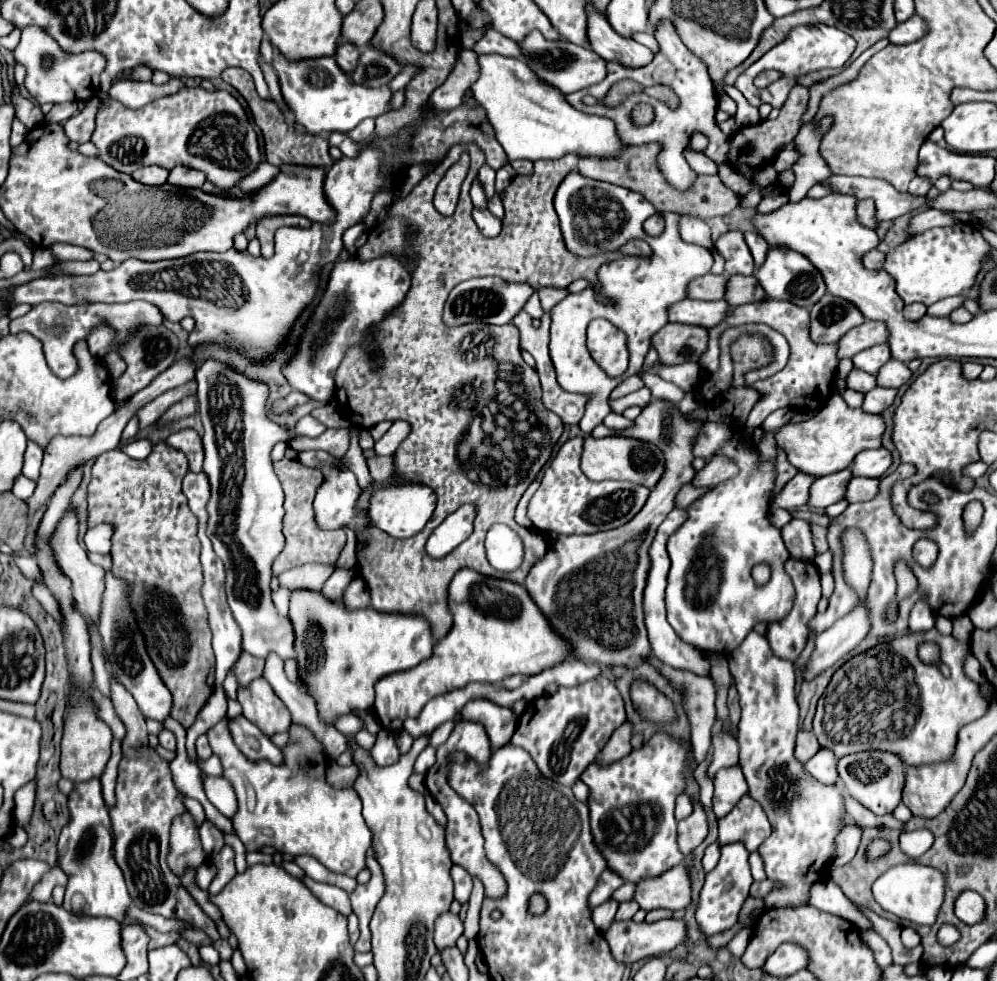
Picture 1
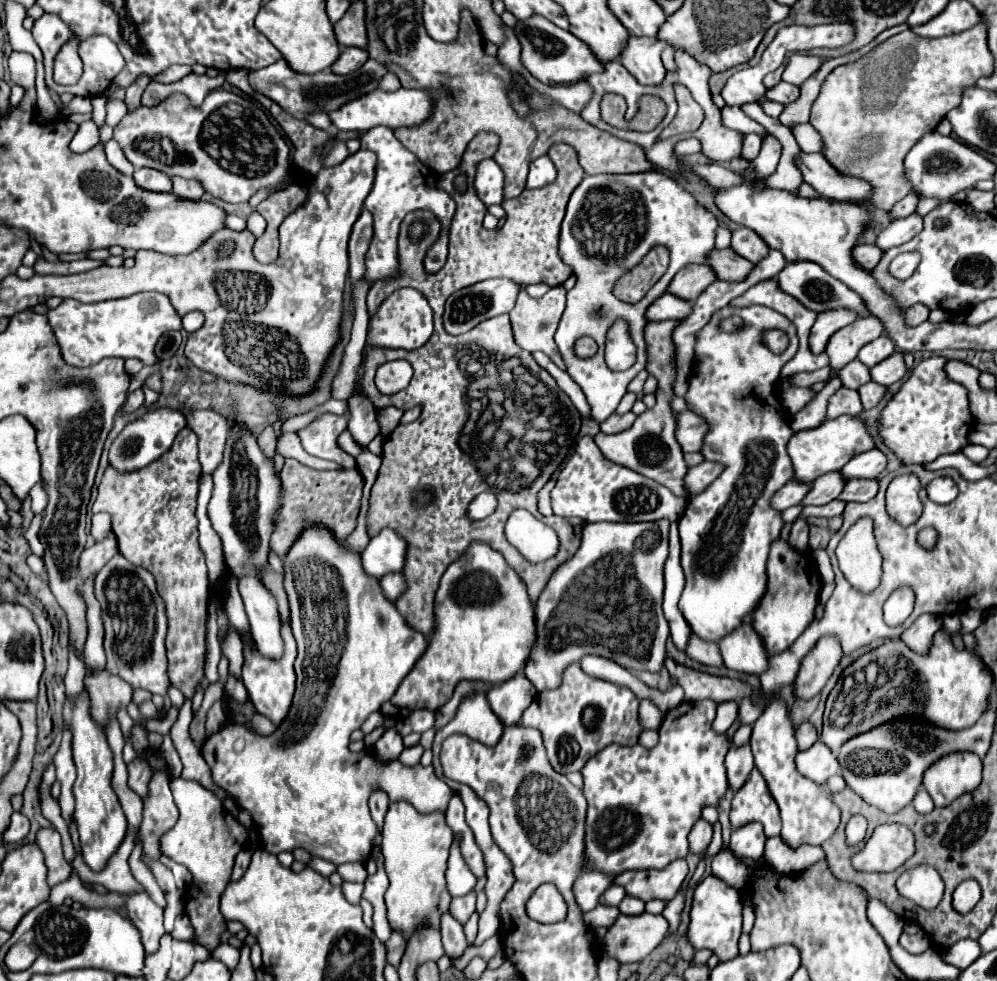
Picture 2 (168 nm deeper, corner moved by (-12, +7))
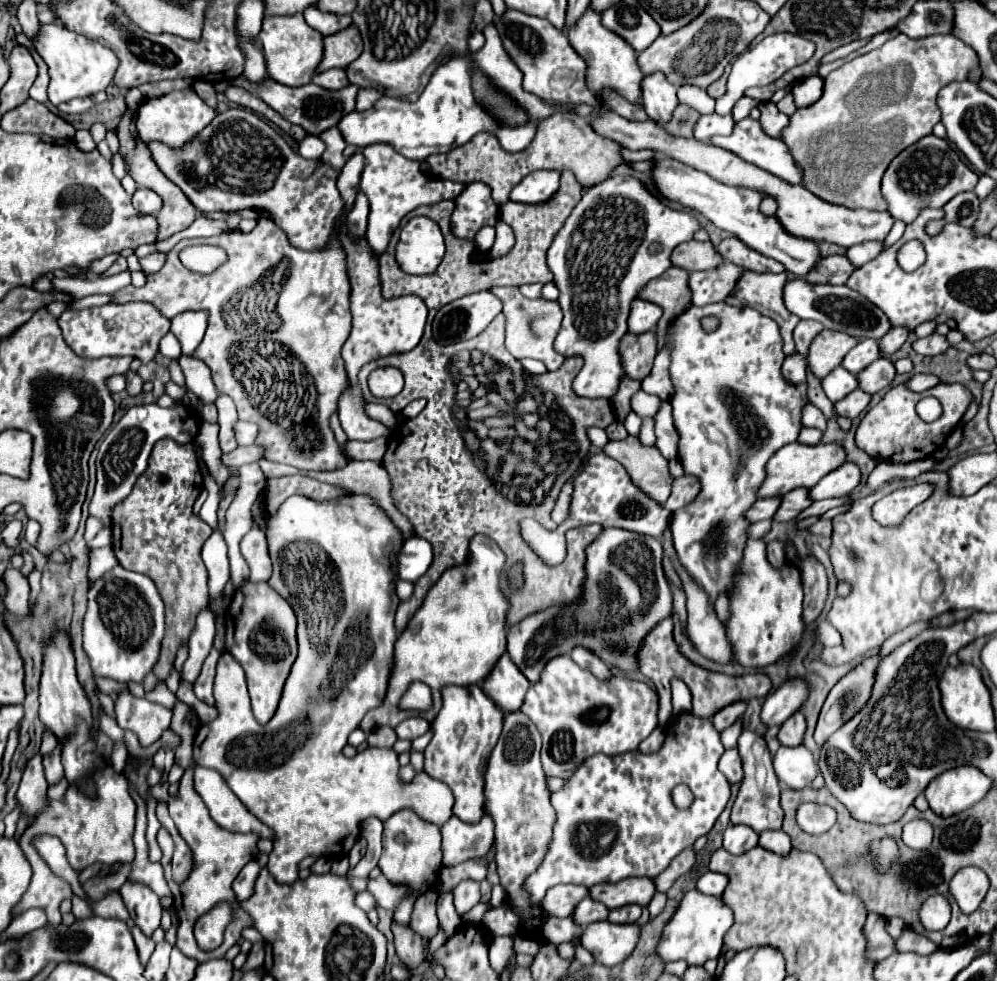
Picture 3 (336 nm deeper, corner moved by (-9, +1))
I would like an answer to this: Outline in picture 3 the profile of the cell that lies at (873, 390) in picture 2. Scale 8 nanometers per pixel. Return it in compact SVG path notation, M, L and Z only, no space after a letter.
M861 388L853 390L849 396L845 396L841 402L835 404L837 414L839 416L847 416L847 418L857 418L871 402L871 396L867 392L863 392Z

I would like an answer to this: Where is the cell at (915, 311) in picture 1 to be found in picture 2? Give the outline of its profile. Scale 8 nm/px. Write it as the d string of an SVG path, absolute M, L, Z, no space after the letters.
M916 304L916 306L912 306L912 308L906 310L904 320L906 320L908 326L918 326L918 324L922 324L922 322L928 320L928 314L930 314L928 308L924 308L922 304Z

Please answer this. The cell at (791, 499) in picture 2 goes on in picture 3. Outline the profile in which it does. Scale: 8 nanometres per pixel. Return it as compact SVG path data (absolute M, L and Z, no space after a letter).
M777 496L777 498L761 498L759 502L753 504L753 510L749 510L749 518L751 518L751 522L769 520L769 518L775 516L779 506L781 506L781 496Z

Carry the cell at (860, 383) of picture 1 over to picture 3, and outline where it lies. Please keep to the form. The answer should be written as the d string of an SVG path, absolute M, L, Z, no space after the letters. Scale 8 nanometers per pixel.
M837 366L833 372L829 372L823 380L823 390L831 402L839 402L845 398L845 394L851 394L857 388L857 378L847 372L843 366Z

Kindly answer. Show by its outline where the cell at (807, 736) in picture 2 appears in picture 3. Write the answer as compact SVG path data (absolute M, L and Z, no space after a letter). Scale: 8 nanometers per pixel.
M797 712L793 714L779 730L779 742L783 746L789 746L789 748L795 748L795 746L801 746L803 744L803 736L805 736L805 730L807 730L807 724L805 724L805 716L803 712Z

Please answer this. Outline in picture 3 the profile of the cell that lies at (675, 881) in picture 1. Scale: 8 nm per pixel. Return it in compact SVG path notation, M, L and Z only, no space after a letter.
M625 878L621 882L613 884L601 884L601 886L591 886L589 896L597 902L603 902L609 910L627 906L627 904L637 904L641 908L649 906L651 898L655 896L655 882L651 878Z

